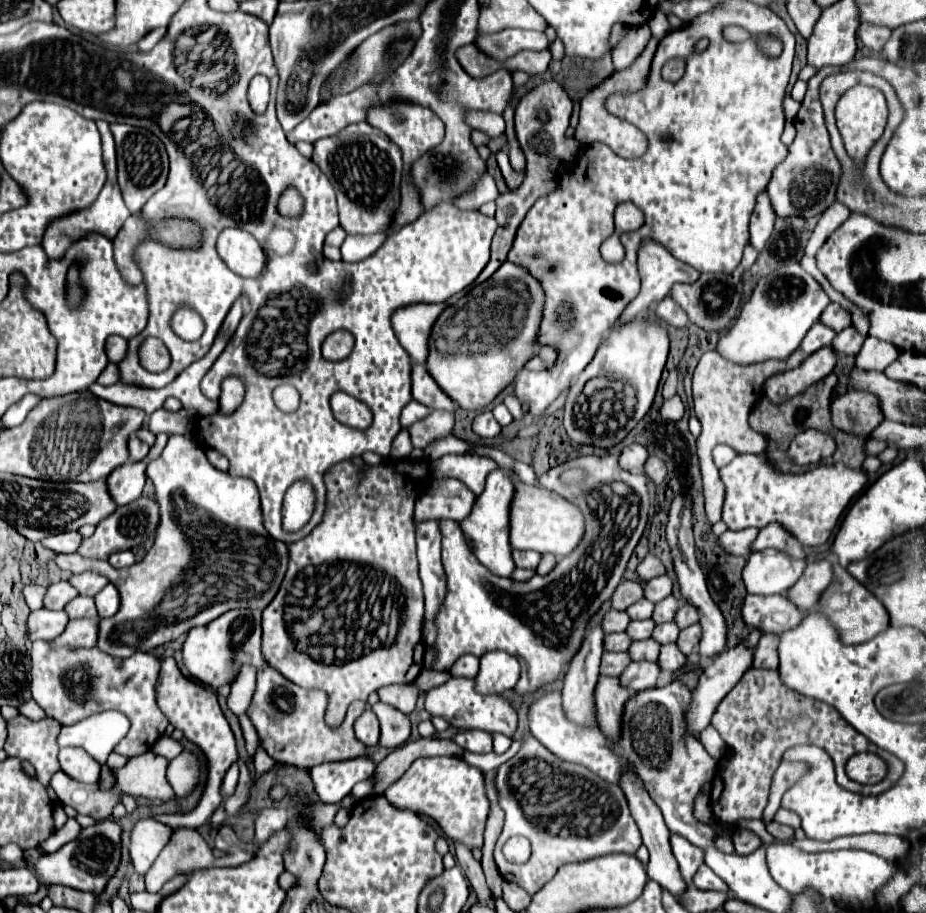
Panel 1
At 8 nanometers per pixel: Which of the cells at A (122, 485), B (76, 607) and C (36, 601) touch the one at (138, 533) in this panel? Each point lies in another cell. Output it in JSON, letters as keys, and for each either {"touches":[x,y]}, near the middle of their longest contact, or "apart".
{"A":{"touches":[130,502]},"B":"apart","C":"apart"}

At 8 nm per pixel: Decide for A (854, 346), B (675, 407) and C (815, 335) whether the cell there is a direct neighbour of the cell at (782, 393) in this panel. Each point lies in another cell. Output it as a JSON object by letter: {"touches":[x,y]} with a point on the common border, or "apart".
{"A":{"touches":[834,350]},"B":"apart","C":{"touches":[818,349]}}

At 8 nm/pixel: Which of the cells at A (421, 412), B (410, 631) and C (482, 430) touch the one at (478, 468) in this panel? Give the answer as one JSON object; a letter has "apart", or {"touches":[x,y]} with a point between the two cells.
{"A":"apart","B":{"touches":[430,470]},"C":"apart"}

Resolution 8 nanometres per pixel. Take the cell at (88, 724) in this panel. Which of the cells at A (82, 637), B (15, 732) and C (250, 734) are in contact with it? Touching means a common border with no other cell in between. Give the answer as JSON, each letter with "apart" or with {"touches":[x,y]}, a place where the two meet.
{"A":"apart","B":{"touches":[55,738]},"C":"apart"}

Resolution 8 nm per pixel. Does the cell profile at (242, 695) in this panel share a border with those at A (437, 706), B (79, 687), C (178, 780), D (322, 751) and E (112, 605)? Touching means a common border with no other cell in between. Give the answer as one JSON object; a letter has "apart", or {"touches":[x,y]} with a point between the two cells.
{"A":"apart","B":"apart","C":"apart","D":{"touches":[253,692]},"E":"apart"}

